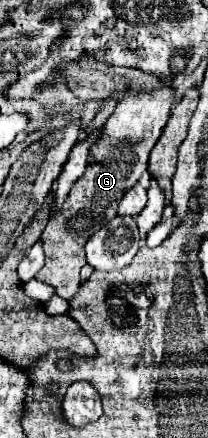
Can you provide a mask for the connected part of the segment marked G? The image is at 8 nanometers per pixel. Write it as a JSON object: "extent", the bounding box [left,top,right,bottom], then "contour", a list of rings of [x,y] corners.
{"extent":[36,86,172,300],"contour":[[[164,86],[154,94],[128,94],[112,112],[104,124],[104,142],[92,146],[92,158],[88,158],[88,170],[84,178],[76,182],[64,210],[50,218],[40,240],[44,242],[46,264],[36,276],[42,282],[54,286],[56,294],[64,300],[72,300],[80,288],[80,268],[86,264],[84,244],[90,236],[102,230],[112,218],[116,218],[122,196],[140,180],[146,172],[148,154],[158,142],[162,128],[170,118],[172,86]]]}

